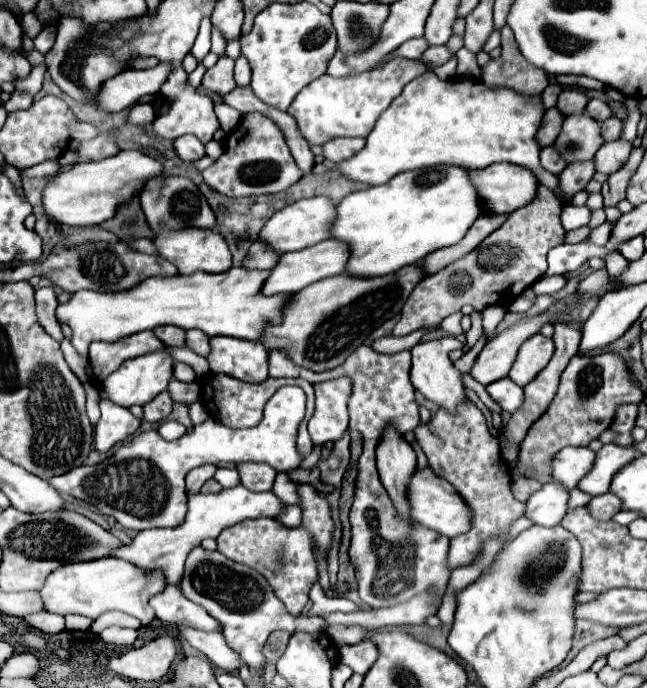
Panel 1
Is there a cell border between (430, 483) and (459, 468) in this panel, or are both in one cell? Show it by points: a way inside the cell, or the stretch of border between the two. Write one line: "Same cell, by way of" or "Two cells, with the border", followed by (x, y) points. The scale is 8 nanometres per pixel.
Two cells, with the border (429, 466), (436, 475), (447, 479), (454, 486), (454, 489), (461, 493), (461, 496), (473, 513), (472, 528), (466, 534), (449, 540)

